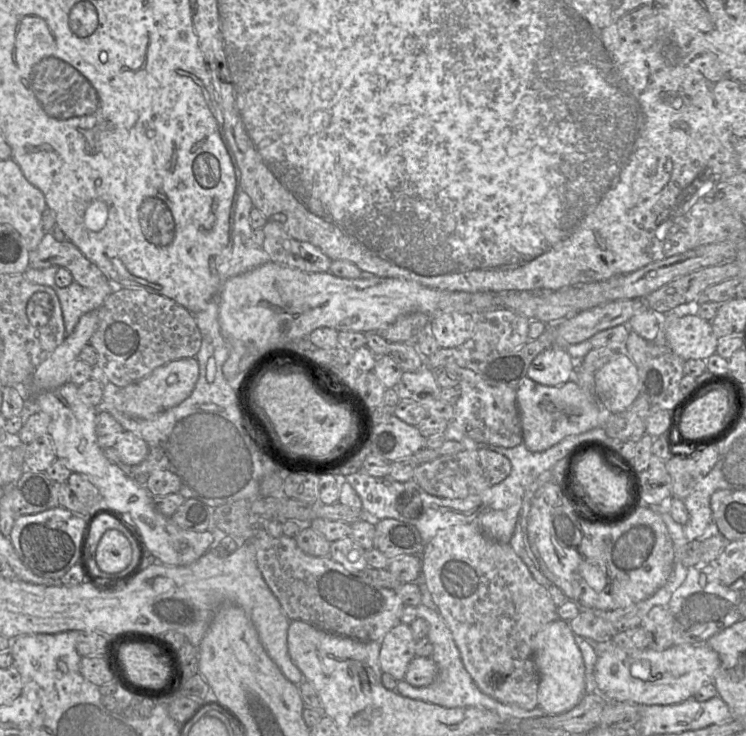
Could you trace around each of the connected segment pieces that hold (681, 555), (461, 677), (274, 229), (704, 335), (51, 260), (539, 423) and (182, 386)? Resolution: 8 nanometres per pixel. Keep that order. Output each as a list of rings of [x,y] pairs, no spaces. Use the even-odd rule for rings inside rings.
[[[663,513],[662,517],[675,546],[676,561],[687,568],[713,563],[730,542],[719,533],[714,521],[707,526],[710,527],[710,538],[689,542],[684,525],[677,523],[669,513]]]
[[[420,604],[417,607],[418,617],[424,618],[430,625],[428,639],[433,644],[432,659],[436,662],[439,667],[439,675],[437,679],[425,687],[415,687],[406,682],[405,680],[399,680],[397,682],[396,691],[411,699],[421,700],[432,704],[437,704],[447,708],[453,707],[478,707],[490,710],[504,719],[509,720],[524,720],[538,718],[548,715],[540,707],[532,710],[523,709],[517,705],[506,704],[501,701],[494,699],[493,697],[484,693],[474,682],[470,673],[465,668],[461,659],[459,648],[457,647],[453,634],[448,627],[443,617],[437,610],[433,610]]]
[[[269,221],[261,229],[264,234],[262,246],[269,255],[269,261],[300,269],[307,272],[328,272],[332,260],[318,247],[309,242],[289,236],[279,222]]]
[[[696,314],[676,318],[666,332],[666,345],[684,361],[708,359],[716,354],[717,341],[711,323]]]
[[[46,233],[37,247],[30,251],[30,267],[44,269],[52,266],[67,269],[73,281],[86,288],[98,288],[108,283],[106,275],[74,244]]]
[[[526,378],[515,391],[523,430],[523,445],[532,452],[543,452],[568,436],[603,427],[608,415],[613,414],[575,380],[558,386],[545,386]]]
[[[195,357],[170,361],[157,367],[146,377],[120,388],[113,396],[113,405],[126,416],[151,419],[181,404],[192,393],[199,377],[199,364]]]

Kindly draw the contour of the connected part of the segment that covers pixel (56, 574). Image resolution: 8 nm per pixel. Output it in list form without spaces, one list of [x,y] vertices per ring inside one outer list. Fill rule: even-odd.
[[[62,507],[17,517],[8,536],[17,555],[34,574],[50,579],[63,577],[72,567],[85,567],[82,561],[84,538],[88,537],[93,519]]]

